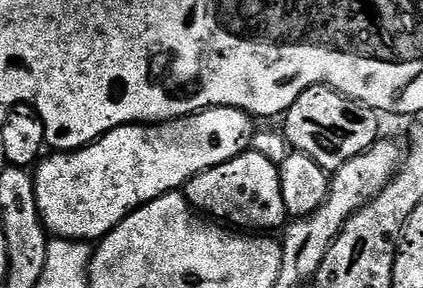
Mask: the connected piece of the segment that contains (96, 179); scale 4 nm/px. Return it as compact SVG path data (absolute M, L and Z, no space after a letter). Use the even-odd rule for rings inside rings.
M220 105L217 109L202 109L175 121L163 123L123 125L114 131L104 133L96 141L71 151L56 151L45 156L35 166L36 202L45 229L53 238L65 237L67 241L99 242L122 219L135 209L158 199L163 193L183 190L192 177L197 177L210 167L218 167L230 159L249 152L257 122L252 114Z

